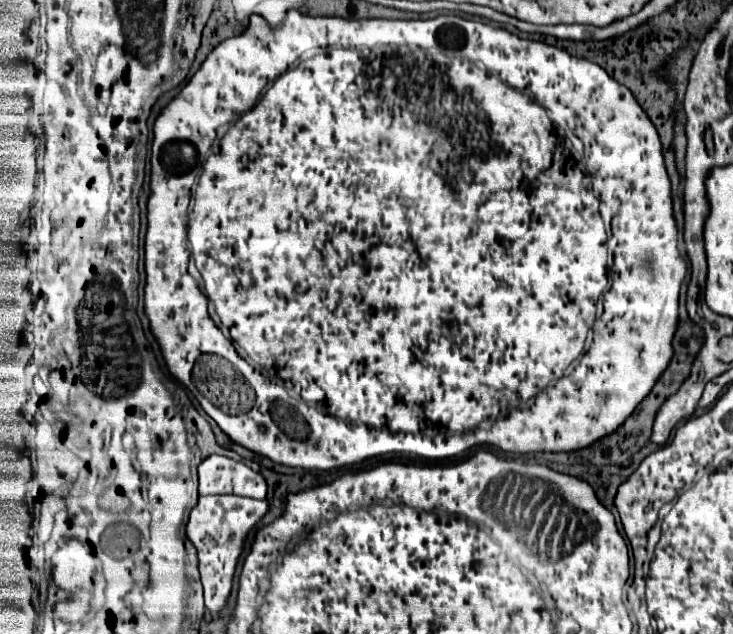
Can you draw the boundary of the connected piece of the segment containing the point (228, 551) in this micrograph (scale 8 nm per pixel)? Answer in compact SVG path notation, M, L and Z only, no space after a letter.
M200 496L196 508L186 524L186 534L194 542L200 560L200 576L204 586L206 608L212 614L220 614L230 598L232 580L236 572L238 558L244 550L248 532L268 514L270 506L266 500L254 500L244 496Z

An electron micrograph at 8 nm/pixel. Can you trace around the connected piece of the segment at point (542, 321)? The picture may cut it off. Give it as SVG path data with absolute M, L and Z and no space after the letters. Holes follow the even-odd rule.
M292 10L278 26L270 26L262 16L252 16L242 34L226 38L208 54L180 94L160 112L154 122L150 162L152 196L148 200L144 286L144 310L150 320L150 330L160 344L170 374L196 396L202 410L220 430L232 442L276 464L304 470L332 470L390 452L416 454L422 458L450 458L480 444L490 444L514 454L582 450L616 432L620 424L632 416L674 356L672 338L678 328L678 298L686 276L686 262L678 250L670 176L666 172L658 130L636 102L634 94L610 78L602 66L570 56L556 46L524 40L504 28L454 15L411 20L347 20L338 16L304 16ZM222 124L230 124L230 128L220 140L214 140ZM573 136L584 142L584 154L574 149ZM200 170L194 210L188 216L190 186ZM598 204L604 224L608 224L609 240L608 236L592 236L592 210ZM188 240L206 294L200 291L199 284L188 272ZM608 247L612 252L614 274L608 292L603 294L604 314L596 320L596 302L608 284ZM210 302L222 326L228 328L230 338L226 338L208 316ZM590 328L594 330L594 340L588 352L582 352ZM232 342L238 342L240 348L246 350L248 362L240 358ZM202 356L222 356L222 360L230 362L254 388L256 402L218 402L216 396L212 398L210 390L198 388L194 366Z

